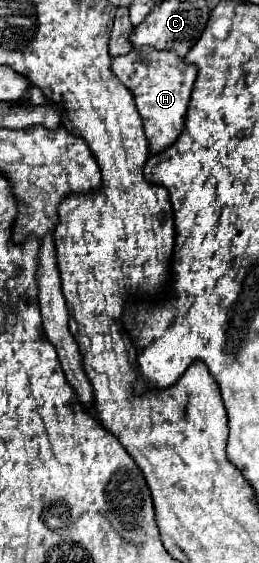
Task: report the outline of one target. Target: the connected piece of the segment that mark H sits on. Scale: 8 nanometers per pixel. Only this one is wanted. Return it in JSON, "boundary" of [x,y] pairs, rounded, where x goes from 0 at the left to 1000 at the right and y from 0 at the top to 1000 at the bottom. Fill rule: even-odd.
{"boundary":[[[506,87],[490,98],[436,101],[436,130],[452,140],[514,165],[529,197],[560,218],[560,240],[583,272],[622,272],[660,261],[714,226],[714,204],[737,176],[737,158],[753,151],[761,123],[722,115],[676,91],[606,87]]]}

